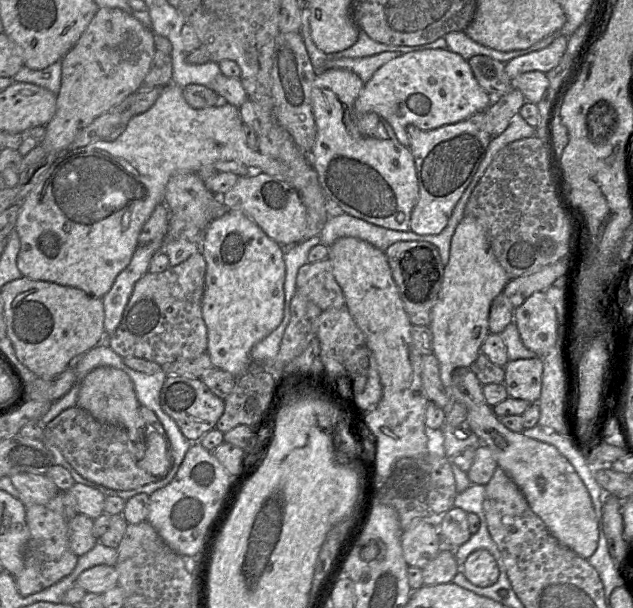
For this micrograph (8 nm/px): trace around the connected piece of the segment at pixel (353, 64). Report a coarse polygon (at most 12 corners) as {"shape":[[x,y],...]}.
{"shape":[[401,54],[330,60],[322,71],[347,69],[366,83],[381,66]]}

